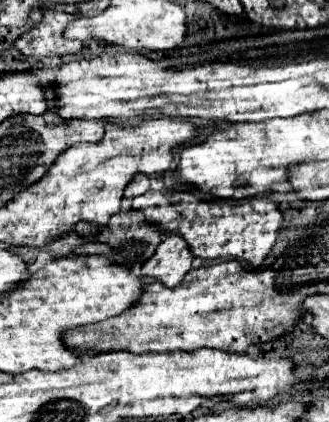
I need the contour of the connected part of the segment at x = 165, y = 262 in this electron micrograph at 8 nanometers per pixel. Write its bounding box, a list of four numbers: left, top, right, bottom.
[143,233,193,287]

